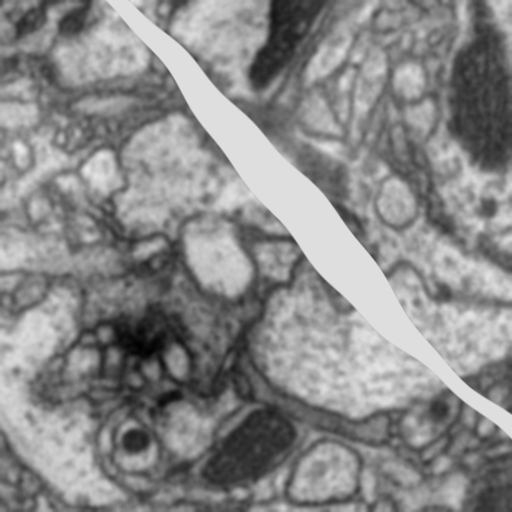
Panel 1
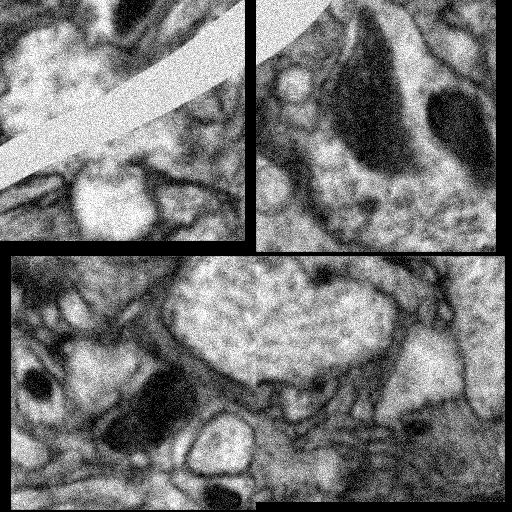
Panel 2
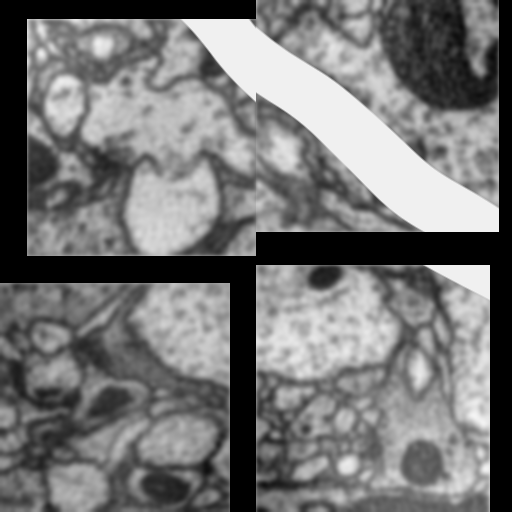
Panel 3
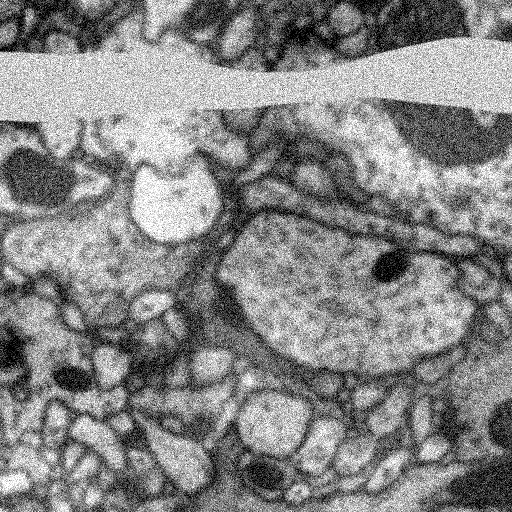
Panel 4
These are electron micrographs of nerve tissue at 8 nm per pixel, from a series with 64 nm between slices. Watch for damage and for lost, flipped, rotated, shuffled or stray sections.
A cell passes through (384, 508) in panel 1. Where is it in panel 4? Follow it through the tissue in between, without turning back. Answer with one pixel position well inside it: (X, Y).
(299, 494)

